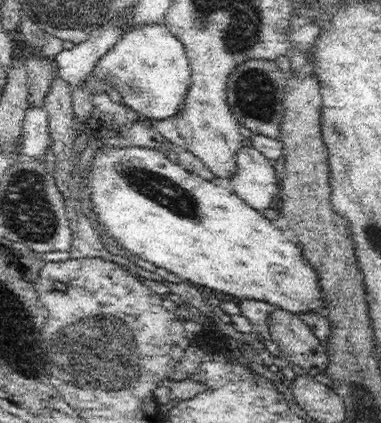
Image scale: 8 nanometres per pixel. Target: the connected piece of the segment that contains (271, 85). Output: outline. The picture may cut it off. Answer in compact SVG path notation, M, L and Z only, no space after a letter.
M248 59L237 64L228 77L226 96L228 106L237 121L254 134L280 137L284 119L284 91L287 73L268 59Z

